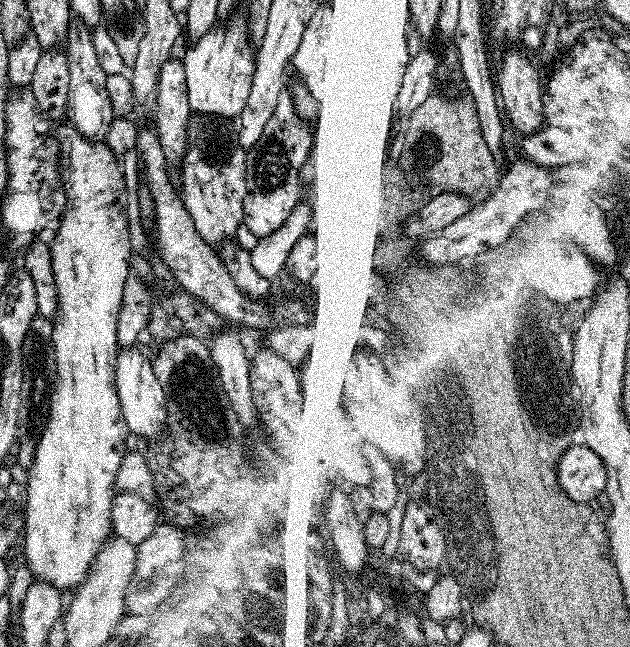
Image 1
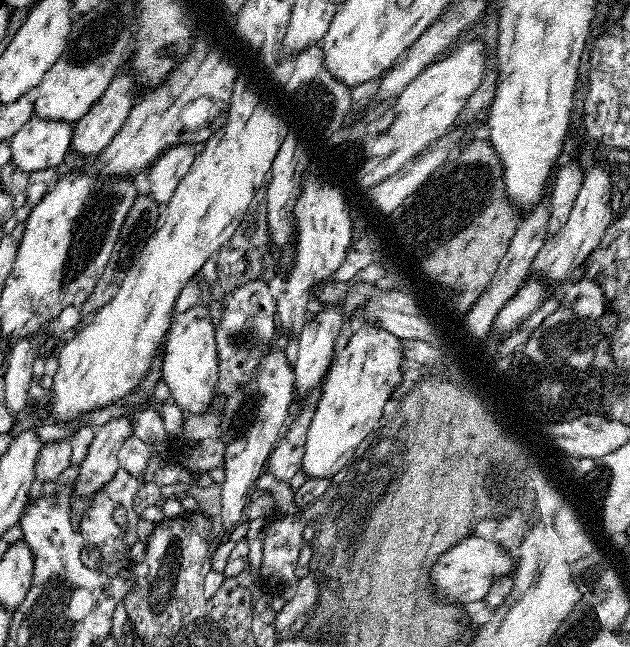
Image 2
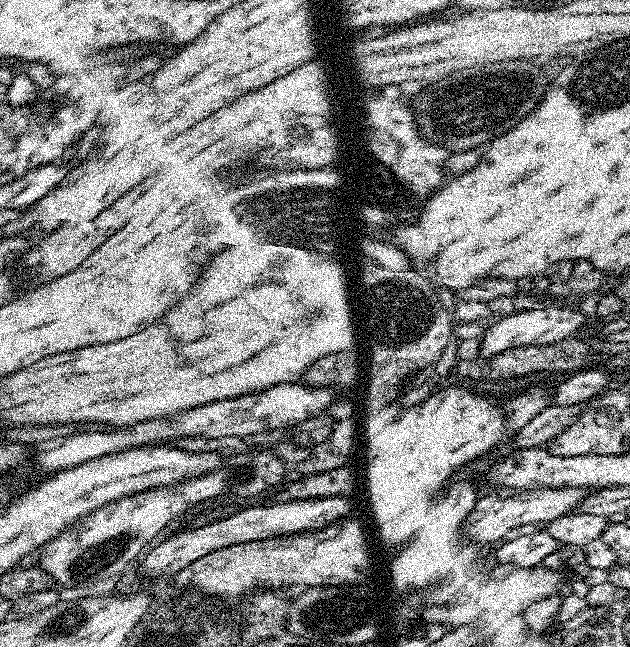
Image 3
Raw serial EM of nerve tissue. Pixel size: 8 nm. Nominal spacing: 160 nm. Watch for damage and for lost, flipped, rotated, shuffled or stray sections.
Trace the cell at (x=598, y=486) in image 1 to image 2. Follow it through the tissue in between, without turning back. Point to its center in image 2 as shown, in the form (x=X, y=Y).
(x=470, y=568)

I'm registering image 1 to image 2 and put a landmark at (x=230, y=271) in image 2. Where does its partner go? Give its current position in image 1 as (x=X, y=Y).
(x=146, y=319)

